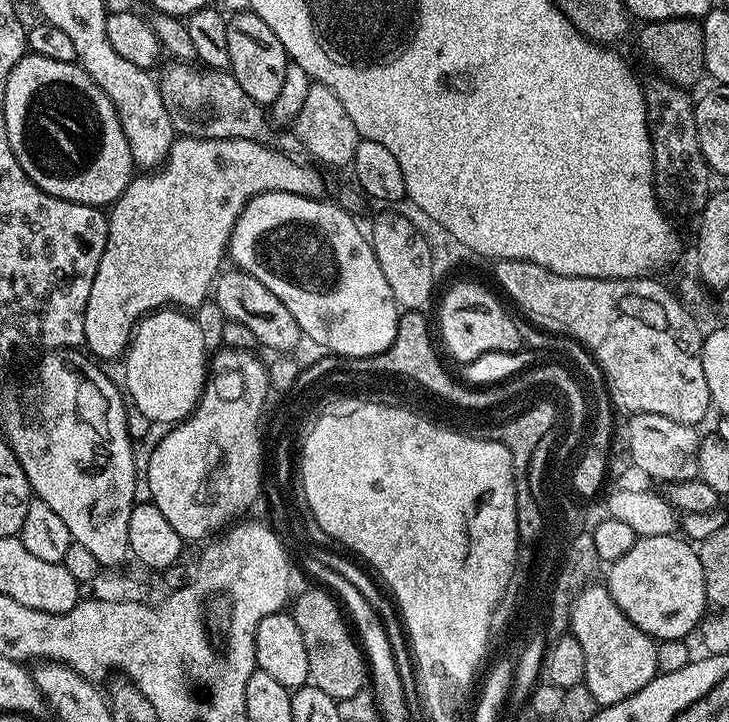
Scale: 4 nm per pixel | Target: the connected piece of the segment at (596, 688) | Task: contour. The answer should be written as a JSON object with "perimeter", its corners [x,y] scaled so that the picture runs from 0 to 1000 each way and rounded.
{"perimeter":[[[804,813],[786,835],[782,871],[783,880],[793,884],[793,895],[798,895],[798,911],[804,911],[798,946],[826,978],[835,972],[846,975],[864,967],[868,958],[885,953],[903,935],[901,888],[874,870],[864,874],[860,868],[846,870],[841,859],[833,853],[834,842],[844,843],[845,835],[833,813]]]}

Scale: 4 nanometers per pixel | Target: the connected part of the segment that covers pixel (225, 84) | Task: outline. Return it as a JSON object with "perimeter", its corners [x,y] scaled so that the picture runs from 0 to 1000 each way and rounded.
{"perimeter":[[[239,86],[225,102],[218,107],[217,115],[219,119],[219,129],[222,130],[222,141],[228,141],[228,152],[230,154],[230,161],[236,165],[236,172],[240,181],[246,184],[248,190],[265,188],[269,194],[347,194],[350,199],[361,199],[364,202],[372,201],[373,195],[373,172],[368,168],[368,161],[364,151],[354,141],[348,141],[348,136],[343,136],[343,130],[337,130],[337,125],[332,125],[332,119],[326,119],[324,109],[318,107],[317,98],[313,97],[276,97],[273,93],[261,94],[266,91],[259,91],[252,86]]]}

